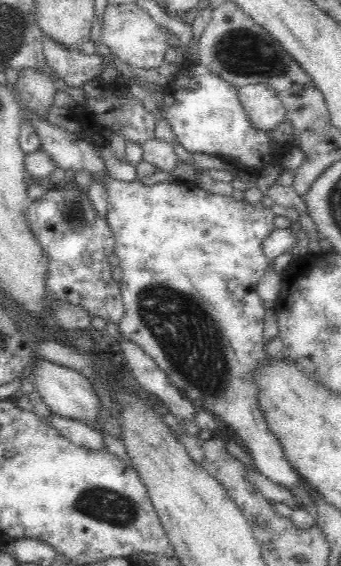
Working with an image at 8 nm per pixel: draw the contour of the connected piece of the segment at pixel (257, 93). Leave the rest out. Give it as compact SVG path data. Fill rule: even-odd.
M264 83L238 87L238 98L253 127L273 130L286 119L286 109L273 87Z

